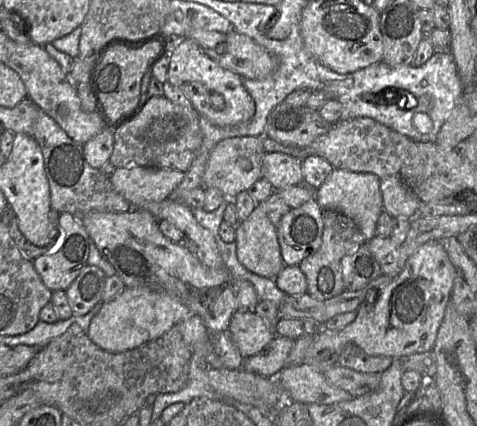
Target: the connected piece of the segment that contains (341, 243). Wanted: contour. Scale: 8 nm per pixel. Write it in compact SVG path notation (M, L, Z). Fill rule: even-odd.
M331 209L322 210L322 221L321 246L316 252L304 258L298 265L306 278L307 293L312 298L318 300L330 299L346 291L343 282L341 260L366 242L356 223L339 211Z

